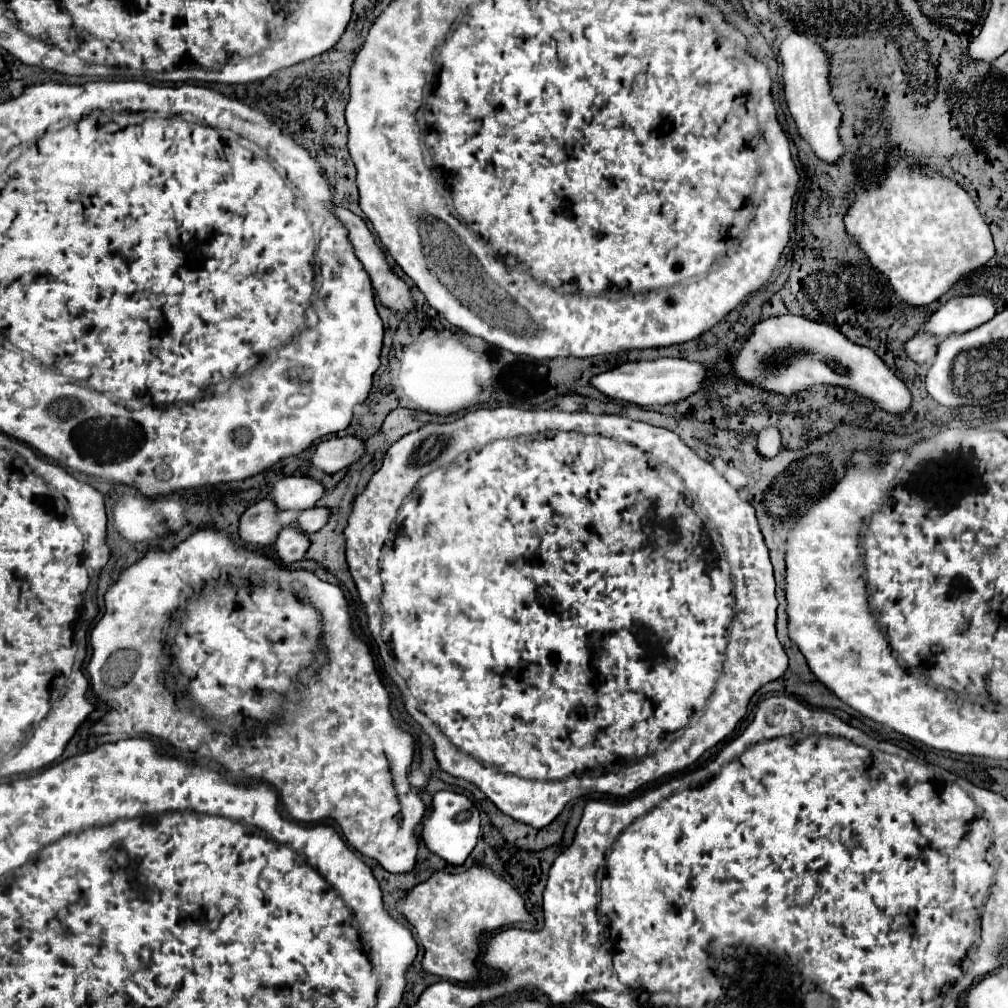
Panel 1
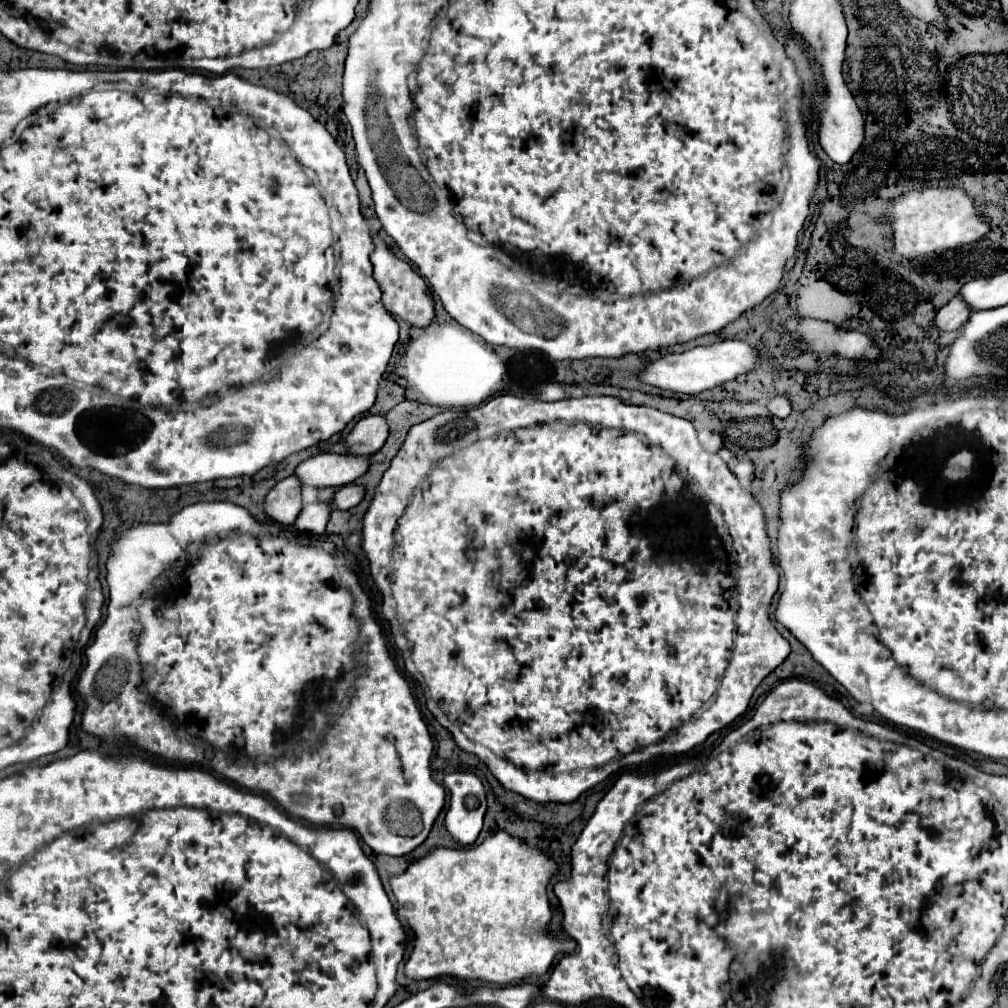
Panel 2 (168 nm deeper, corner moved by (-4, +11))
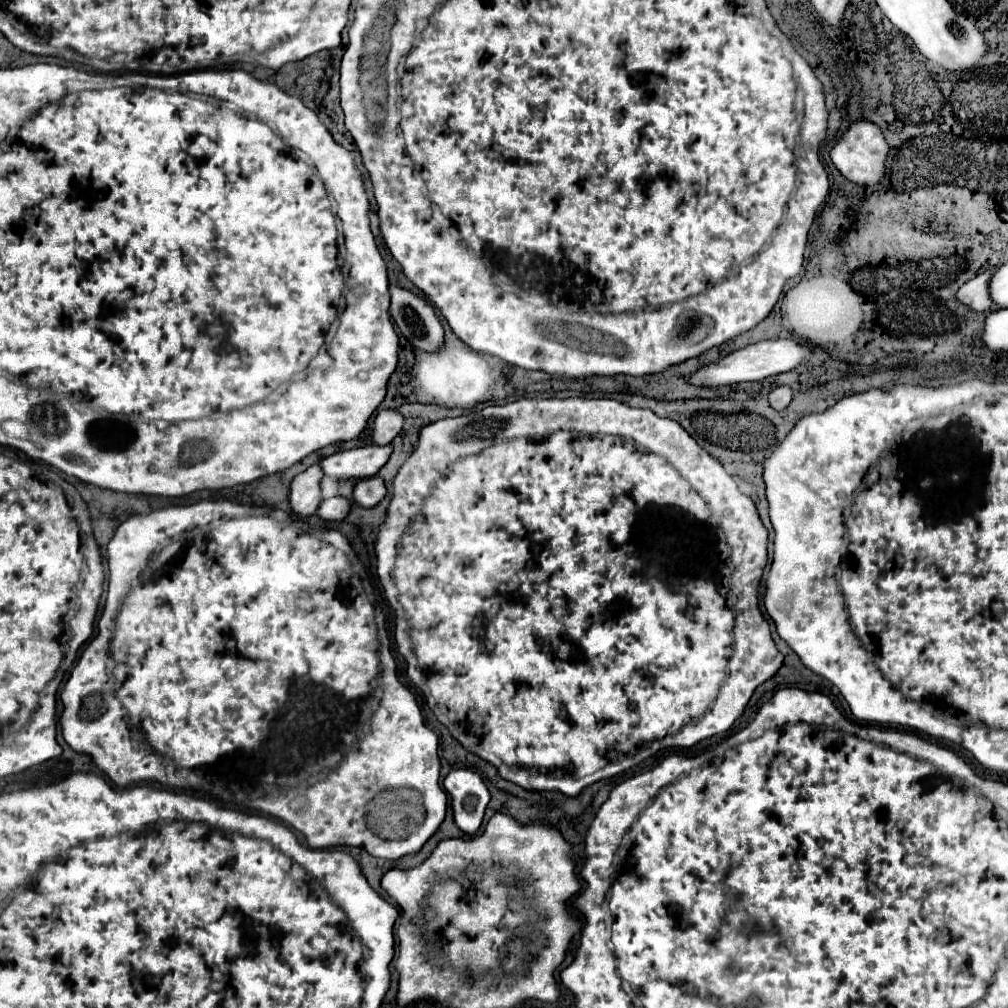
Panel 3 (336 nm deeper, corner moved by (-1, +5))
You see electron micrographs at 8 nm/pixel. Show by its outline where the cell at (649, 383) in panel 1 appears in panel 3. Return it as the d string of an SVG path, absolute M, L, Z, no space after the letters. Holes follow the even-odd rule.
M773 339L773 341L759 341L755 345L747 345L743 349L731 351L727 357L719 359L717 363L711 363L697 373L693 373L691 383L693 385L703 385L703 387L721 387L721 385L731 385L731 383L741 383L741 381L761 381L771 375L779 375L785 371L795 369L803 361L809 359L813 353L811 347L801 345L793 339Z

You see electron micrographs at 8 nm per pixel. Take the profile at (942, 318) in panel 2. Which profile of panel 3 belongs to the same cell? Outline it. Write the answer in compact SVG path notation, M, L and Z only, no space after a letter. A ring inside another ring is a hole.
M991 267L979 275L975 275L973 279L969 279L967 283L963 283L963 287L957 291L957 299L965 305L969 305L973 311L987 311L991 307L991 295L989 295L989 281L991 275L997 267Z

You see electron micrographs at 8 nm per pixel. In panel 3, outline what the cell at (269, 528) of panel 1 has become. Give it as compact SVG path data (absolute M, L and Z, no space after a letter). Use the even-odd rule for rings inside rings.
M311 465L307 471L299 473L291 483L291 509L301 517L309 517L319 509L321 503L321 479L323 469ZM315 481L315 483L313 483Z

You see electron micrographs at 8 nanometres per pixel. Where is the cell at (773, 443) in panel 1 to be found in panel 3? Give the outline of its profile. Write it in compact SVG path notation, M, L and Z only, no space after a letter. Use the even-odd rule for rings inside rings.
M779 385L769 393L769 403L773 409L783 411L791 403L791 397L793 397L793 389L787 385Z

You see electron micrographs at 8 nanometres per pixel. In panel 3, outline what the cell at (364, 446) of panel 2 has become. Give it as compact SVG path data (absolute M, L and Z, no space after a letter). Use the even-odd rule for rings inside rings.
M383 409L375 417L373 427L373 443L387 445L399 435L399 429L403 429L403 415L399 415L397 409Z

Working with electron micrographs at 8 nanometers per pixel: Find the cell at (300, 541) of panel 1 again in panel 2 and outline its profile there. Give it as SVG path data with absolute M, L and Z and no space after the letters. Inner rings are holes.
M312 503L312 505L306 505L302 509L302 513L294 521L296 531L298 533L306 533L310 537L322 535L324 529L326 529L330 511L332 511L330 503Z

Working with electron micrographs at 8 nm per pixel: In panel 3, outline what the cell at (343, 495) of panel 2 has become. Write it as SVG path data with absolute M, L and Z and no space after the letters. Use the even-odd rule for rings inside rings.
M379 475L375 477L367 477L367 479L361 479L357 485L355 485L355 491L353 491L353 501L361 507L375 507L379 501L383 501L387 495L387 487L385 487L385 481L379 479Z

